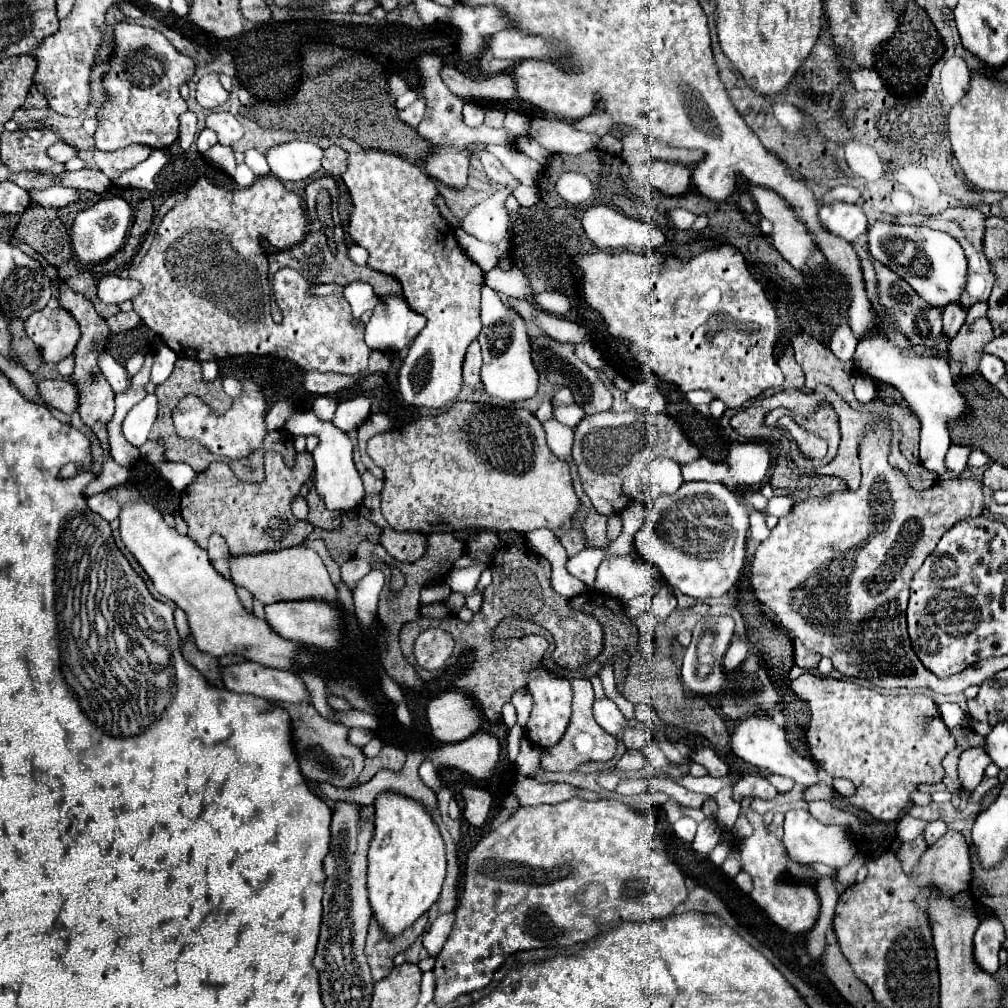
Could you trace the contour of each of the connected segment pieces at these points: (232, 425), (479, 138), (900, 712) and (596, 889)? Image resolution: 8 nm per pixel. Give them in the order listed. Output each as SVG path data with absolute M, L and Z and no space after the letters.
M243 378L241 386L243 386L241 396L237 396L233 400L233 406L223 414L215 414L211 410L211 406L207 406L199 396L189 394L189 396L181 398L177 408L171 414L175 432L181 438L201 442L207 450L211 450L219 456L227 456L231 460L241 460L241 458L247 458L249 454L257 452L263 444L265 434L267 434L267 428L265 428L267 400L265 400L261 388L255 382Z
M423 54L415 62L415 68L417 68L417 74L419 74L419 90L421 90L421 96L427 102L427 112L421 120L421 124L417 126L417 134L433 150L425 160L427 174L433 176L435 180L447 184L447 186L463 188L467 184L467 166L469 166L469 148L467 148L467 144L488 143L508 146L512 143L512 138L504 128L492 129L484 125L478 128L467 128L463 124L461 108L463 108L465 102L457 100L449 92L449 88L445 88L443 80L441 80L441 66L443 66L443 62L437 54Z
M803 674L791 682L793 692L807 700L811 706L811 722L807 726L805 738L811 758L831 776L847 778L857 788L851 804L871 812L875 818L897 818L897 814L909 806L929 806L931 796L917 792L919 784L937 784L943 780L943 758L955 748L955 738L951 738L949 728L939 716L937 704L931 696L883 696L877 690L863 688L847 678L819 678Z
M571 798L559 804L541 804L541 806L525 806L519 808L515 816L511 816L507 822L497 826L493 832L489 832L485 838L479 840L479 844L469 852L467 858L467 870L465 870L465 884L463 884L463 894L459 900L459 906L455 910L455 926L435 958L435 978L437 978L437 988L435 988L435 1004L443 1006L451 1002L459 994L467 994L479 988L485 988L491 982L491 974L503 964L503 958L511 952L517 950L529 950L529 948L551 948L551 946L573 946L579 942L591 940L593 934L593 924L609 924L609 922L647 922L655 918L665 918L673 914L673 910L685 902L687 898L687 886L683 880L681 870L669 860L665 852L665 844L656 834L656 826L643 814L636 811L631 806L619 802L619 800L581 800L581 798Z

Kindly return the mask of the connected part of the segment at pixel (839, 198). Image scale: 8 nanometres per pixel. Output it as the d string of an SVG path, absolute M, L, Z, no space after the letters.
M837 186L837 188L829 190L829 192L817 202L817 206L821 208L821 206L833 204L833 202L859 202L859 200L861 200L859 196L861 196L859 190L853 188L853 186Z

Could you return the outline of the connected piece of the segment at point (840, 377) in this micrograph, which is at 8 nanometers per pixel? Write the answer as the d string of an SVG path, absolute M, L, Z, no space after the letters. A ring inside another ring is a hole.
M809 334L793 336L791 346L795 350L795 360L805 372L805 388L815 390L819 384L825 384L833 388L855 410L859 408L853 396L853 382L857 378L857 370L851 362L841 362L831 352L829 346L821 344ZM851 366L853 366L853 374L851 374Z

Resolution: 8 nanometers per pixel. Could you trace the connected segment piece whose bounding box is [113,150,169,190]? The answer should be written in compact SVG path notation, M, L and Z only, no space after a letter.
M155 150L147 160L137 164L137 168L133 166L133 168L125 170L117 180L113 180L113 186L153 190L155 188L155 176L167 164L167 160L169 160L169 156L163 150Z

